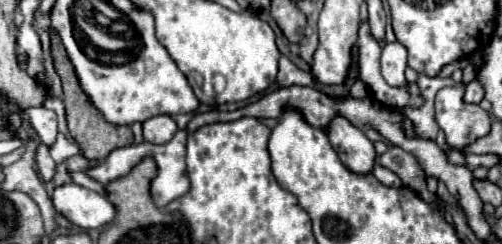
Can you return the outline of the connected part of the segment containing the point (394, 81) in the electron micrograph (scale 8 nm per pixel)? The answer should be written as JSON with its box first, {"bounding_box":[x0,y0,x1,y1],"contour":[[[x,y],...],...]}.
{"bounding_box":[381,42,407,86],"contour":[[[401,42],[383,44],[381,52],[381,74],[391,86],[405,86],[405,68],[407,68],[407,50]]]}

